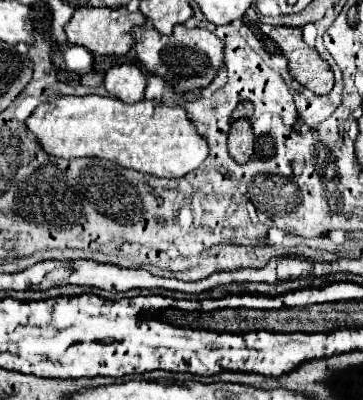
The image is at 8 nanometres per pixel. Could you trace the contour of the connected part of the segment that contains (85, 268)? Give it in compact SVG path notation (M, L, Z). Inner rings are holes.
M69 261L67 267L73 269L69 275L69 283L73 285L89 285L99 287L105 291L129 291L129 289L171 289L171 291L183 291L183 293L201 293L203 289L213 289L213 279L209 281L193 281L185 283L179 279L165 279L155 277L145 269L123 269L117 265L103 265L95 261Z

